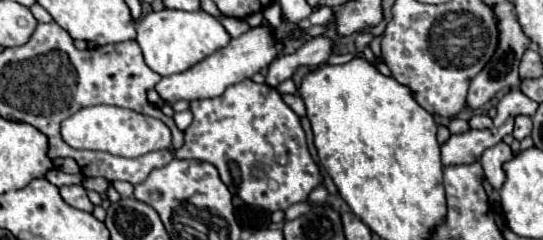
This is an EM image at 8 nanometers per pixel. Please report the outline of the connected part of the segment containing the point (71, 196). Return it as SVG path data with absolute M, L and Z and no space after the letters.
M80 185L60 187L60 195L62 195L62 199L64 199L70 207L74 207L74 209L88 211L88 213L92 213L92 209L94 209L92 201L90 201L90 199L88 199L88 195L86 195L86 189L84 189L84 187L80 187Z

